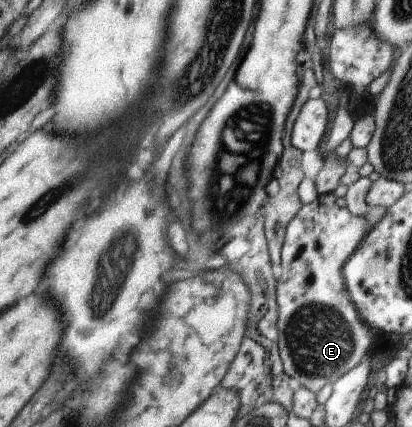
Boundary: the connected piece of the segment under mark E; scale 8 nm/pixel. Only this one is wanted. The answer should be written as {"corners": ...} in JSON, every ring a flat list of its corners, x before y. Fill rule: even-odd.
{"corners":[[334,193,305,205,288,226,279,281,280,351,289,375,314,393,359,366,377,338,377,330,363,320,346,277,346,264,371,230,365,215,355,216,345,197]]}

